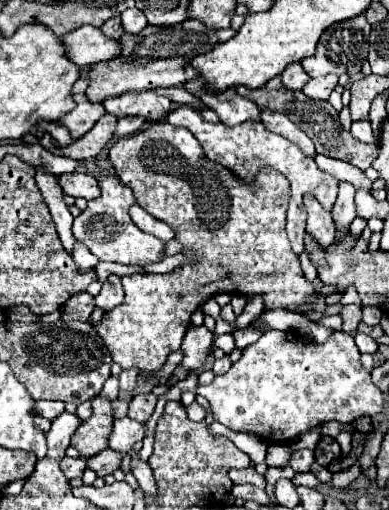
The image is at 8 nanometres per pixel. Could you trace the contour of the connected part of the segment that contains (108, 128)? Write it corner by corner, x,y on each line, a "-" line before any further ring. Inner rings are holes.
104,114
104,116
96,122
96,126
94,126
84,138
74,140
68,148
58,148
58,146
54,146
54,144
50,142
50,138
48,138
48,140
42,138
40,144
42,144
46,150
50,150
52,154
56,154
56,156
68,156
68,158
86,162
86,160
96,158
96,156
104,150
104,146
112,140
112,130
116,130
116,122
118,122
116,116

